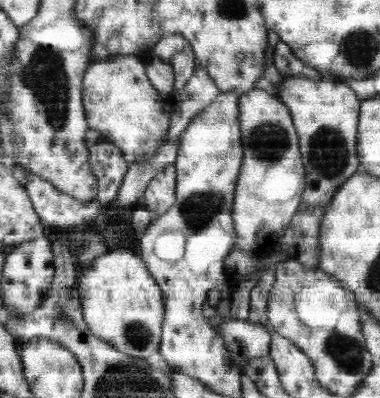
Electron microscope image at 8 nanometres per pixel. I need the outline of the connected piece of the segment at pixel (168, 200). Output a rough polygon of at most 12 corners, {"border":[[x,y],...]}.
{"border":[[175,163],[150,180],[141,204],[156,216],[176,201]]}

